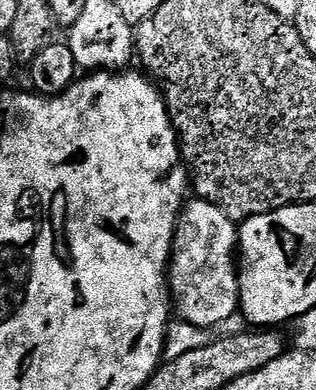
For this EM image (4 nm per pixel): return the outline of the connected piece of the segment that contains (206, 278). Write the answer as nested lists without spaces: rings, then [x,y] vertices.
[[[192,199],[180,210],[172,260],[168,262],[168,287],[174,313],[181,321],[203,331],[224,325],[240,307],[238,225],[214,203]]]

